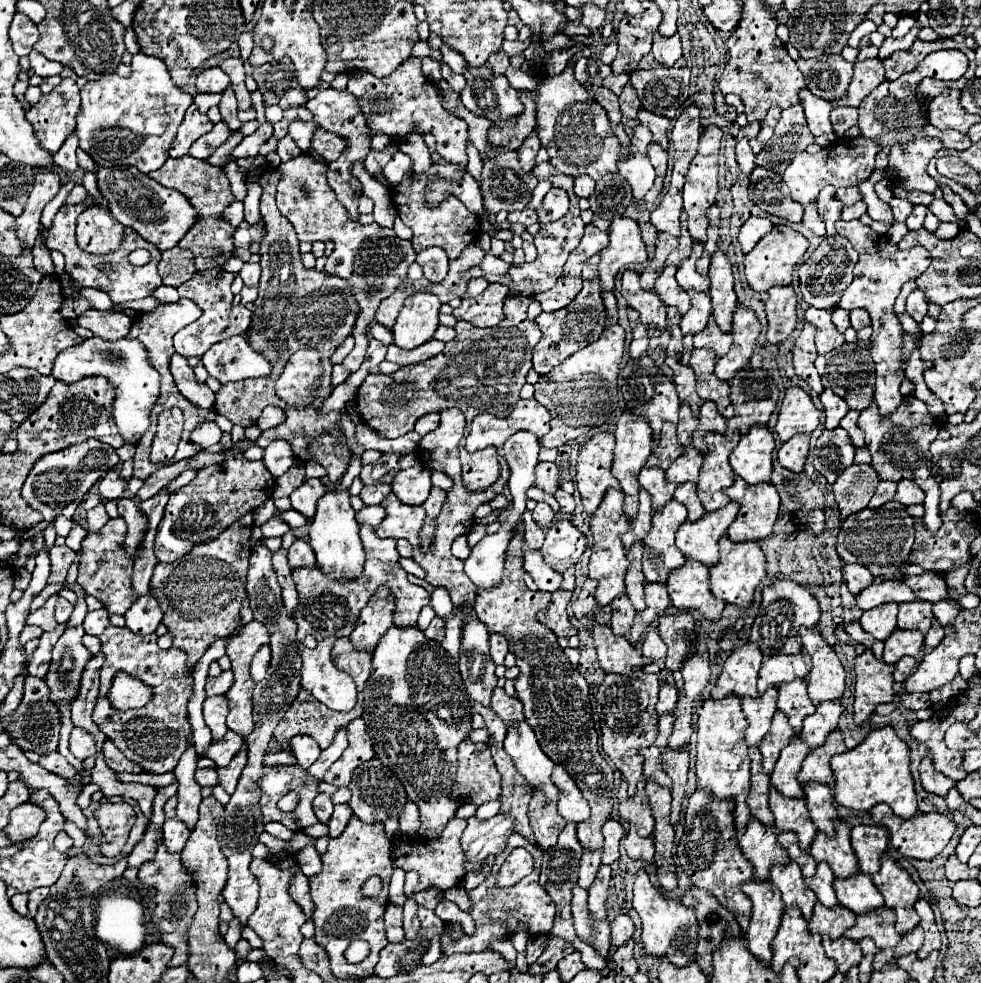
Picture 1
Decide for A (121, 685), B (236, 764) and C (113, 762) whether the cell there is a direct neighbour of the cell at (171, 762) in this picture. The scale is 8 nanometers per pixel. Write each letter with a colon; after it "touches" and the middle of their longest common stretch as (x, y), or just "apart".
A: touches (135, 677)
B: apart
C: touches (124, 754)

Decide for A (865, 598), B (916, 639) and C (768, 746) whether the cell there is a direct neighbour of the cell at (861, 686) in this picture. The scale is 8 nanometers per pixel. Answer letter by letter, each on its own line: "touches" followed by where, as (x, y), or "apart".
A: apart
B: touches (887, 662)
C: apart

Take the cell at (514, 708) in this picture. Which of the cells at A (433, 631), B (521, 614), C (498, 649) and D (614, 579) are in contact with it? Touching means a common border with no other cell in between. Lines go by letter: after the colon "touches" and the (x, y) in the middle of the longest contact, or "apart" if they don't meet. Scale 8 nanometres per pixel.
A: apart
B: touches (522, 706)
C: apart
D: apart

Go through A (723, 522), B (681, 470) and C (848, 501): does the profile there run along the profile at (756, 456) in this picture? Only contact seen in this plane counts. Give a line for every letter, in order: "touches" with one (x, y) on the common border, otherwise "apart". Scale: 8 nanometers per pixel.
A: apart
B: apart
C: apart

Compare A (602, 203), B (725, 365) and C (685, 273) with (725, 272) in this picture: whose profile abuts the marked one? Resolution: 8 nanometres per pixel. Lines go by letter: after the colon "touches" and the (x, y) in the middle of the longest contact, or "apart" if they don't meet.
A: apart
B: touches (731, 318)
C: touches (709, 283)

